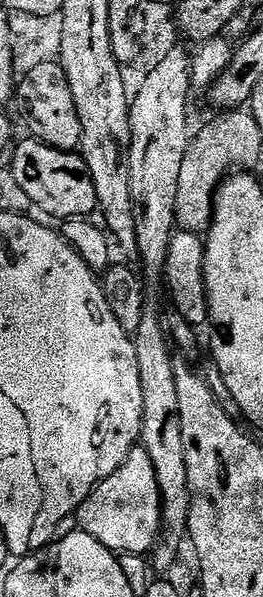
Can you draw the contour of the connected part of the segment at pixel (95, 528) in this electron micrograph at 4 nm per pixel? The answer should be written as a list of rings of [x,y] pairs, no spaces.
[[[135,448],[119,470],[112,472],[79,504],[76,517],[78,529],[100,540],[104,548],[115,554],[149,555],[162,533],[162,497],[152,456]]]

